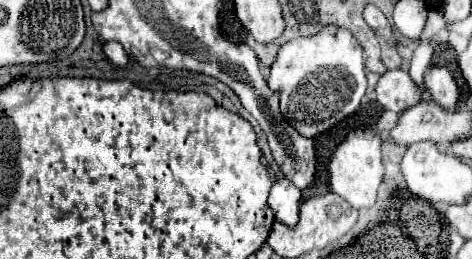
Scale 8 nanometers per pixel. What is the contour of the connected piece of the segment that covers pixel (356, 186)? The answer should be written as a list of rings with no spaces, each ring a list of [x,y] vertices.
[[[356,128],[352,130],[342,146],[334,152],[330,162],[330,188],[344,200],[348,200],[354,208],[374,206],[378,186],[384,178],[384,166],[382,166],[382,140],[380,134],[372,128]]]

